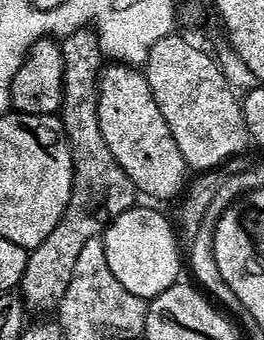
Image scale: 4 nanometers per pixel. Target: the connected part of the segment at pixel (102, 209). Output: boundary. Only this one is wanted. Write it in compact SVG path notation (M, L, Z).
M92 28L76 30L60 39L59 45L61 47L61 67L63 67L59 117L65 129L65 137L69 140L73 157L73 187L71 188L71 200L67 204L59 224L55 224L55 228L51 228L51 232L47 235L47 240L43 240L43 244L39 244L29 251L27 272L23 272L19 294L30 311L56 311L58 304L63 300L63 292L67 292L67 284L71 284L71 272L75 272L75 260L78 258L83 244L87 244L87 240L92 238L101 238L111 219L118 218L135 202L133 182L127 176L127 172L123 172L123 168L119 168L115 156L111 156L111 148L107 148L107 140L103 140L103 132L99 132L97 80L103 69L103 55L97 33Z

